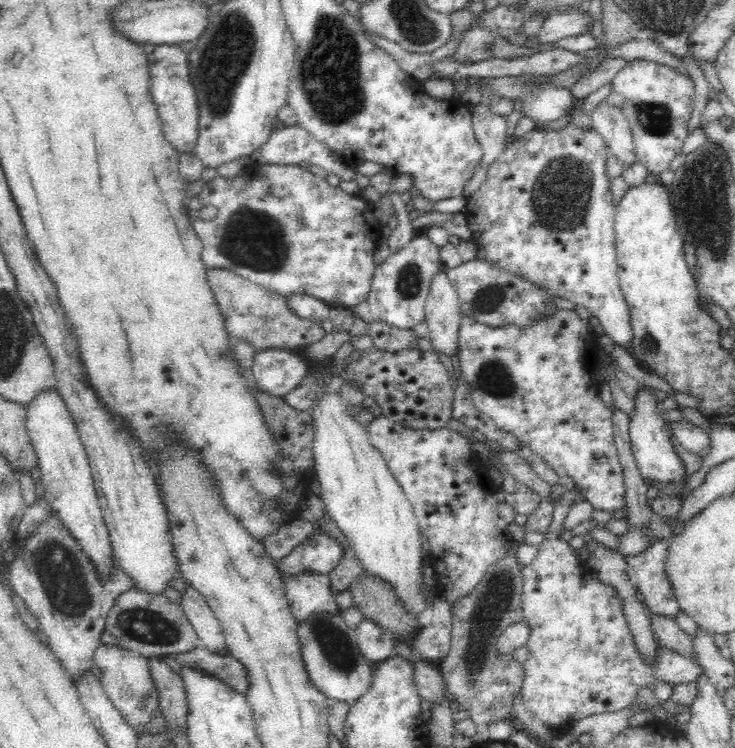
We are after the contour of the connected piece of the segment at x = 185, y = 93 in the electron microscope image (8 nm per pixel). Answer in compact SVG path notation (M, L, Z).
M158 45L148 56L150 92L162 119L165 140L179 153L193 152L199 136L196 87L190 77L188 54L179 45Z

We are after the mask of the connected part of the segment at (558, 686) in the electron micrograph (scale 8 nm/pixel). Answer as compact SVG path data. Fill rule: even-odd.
M574 486L571 490L567 490L559 496L558 502L554 504L553 520L548 528L547 539L540 545L538 545L538 556L534 558L534 562L530 566L526 566L521 570L521 577L523 580L523 589L521 594L521 609L522 609L522 623L530 629L530 634L528 635L526 641L526 648L528 651L527 659L523 662L522 667L524 671L524 680L521 684L521 697L526 710L532 712L532 716L536 720L540 720L544 726L550 728L557 726L564 726L564 728L570 728L575 722L578 722L580 718L586 718L586 716L592 716L593 714L604 714L606 712L618 712L623 708L626 708L638 694L640 688L647 686L648 688L654 688L656 684L660 682L665 682L666 684L671 684L671 686L677 684L684 684L689 682L694 682L698 676L703 671L703 668L693 659L688 656L684 657L680 653L667 649L666 647L658 644L655 648L655 657L651 663L646 663L646 659L642 657L642 653L638 651L636 647L636 639L630 631L630 625L626 619L626 614L624 612L624 603L616 591L616 587L612 584L603 583L601 580L596 579L594 576L590 576L590 572L582 568L580 564L580 558L578 559L576 551L569 545L568 542L558 539L560 534L559 528L563 523L564 518L568 514L570 506L576 503L581 497L583 497L584 492L578 487Z

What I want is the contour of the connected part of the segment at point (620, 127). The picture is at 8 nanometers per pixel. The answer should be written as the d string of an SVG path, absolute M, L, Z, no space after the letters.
M600 101L591 112L591 119L591 126L604 138L610 154L620 158L623 168L634 162L633 132L621 107Z

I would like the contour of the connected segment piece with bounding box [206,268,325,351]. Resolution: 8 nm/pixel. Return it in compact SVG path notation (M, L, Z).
M224 268L208 269L206 274L211 291L224 315L226 331L233 340L248 340L257 351L266 348L295 351L324 338L324 329L320 322L302 320L288 310L286 296L280 296Z

